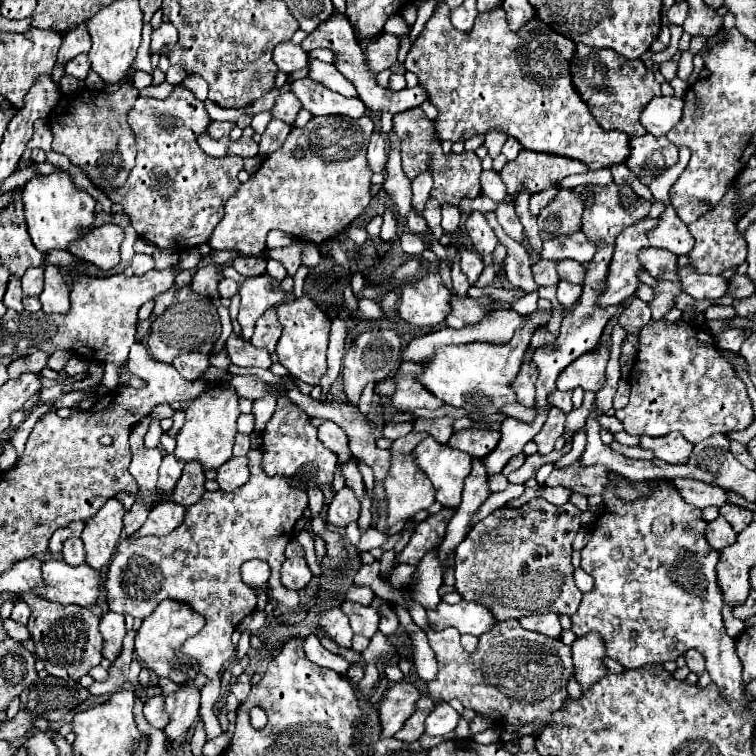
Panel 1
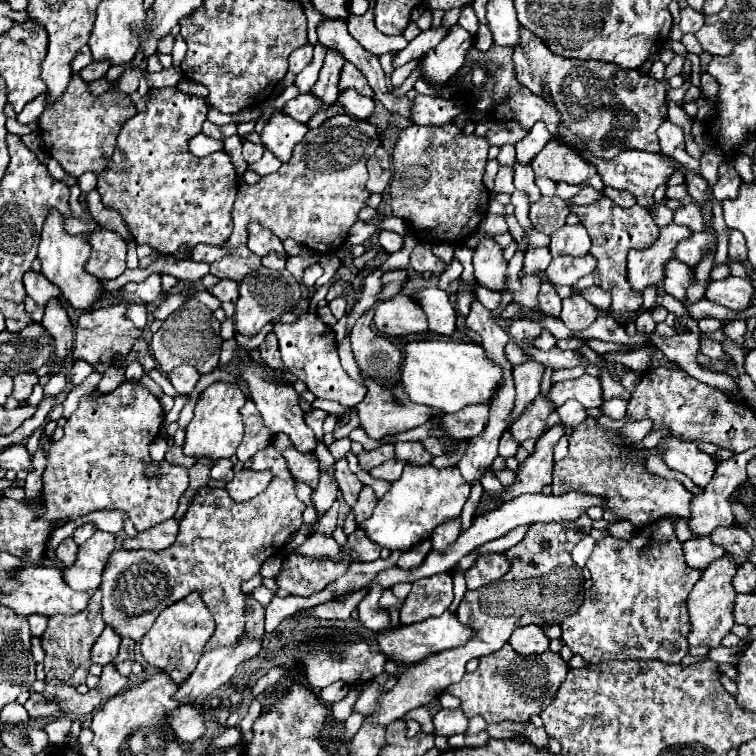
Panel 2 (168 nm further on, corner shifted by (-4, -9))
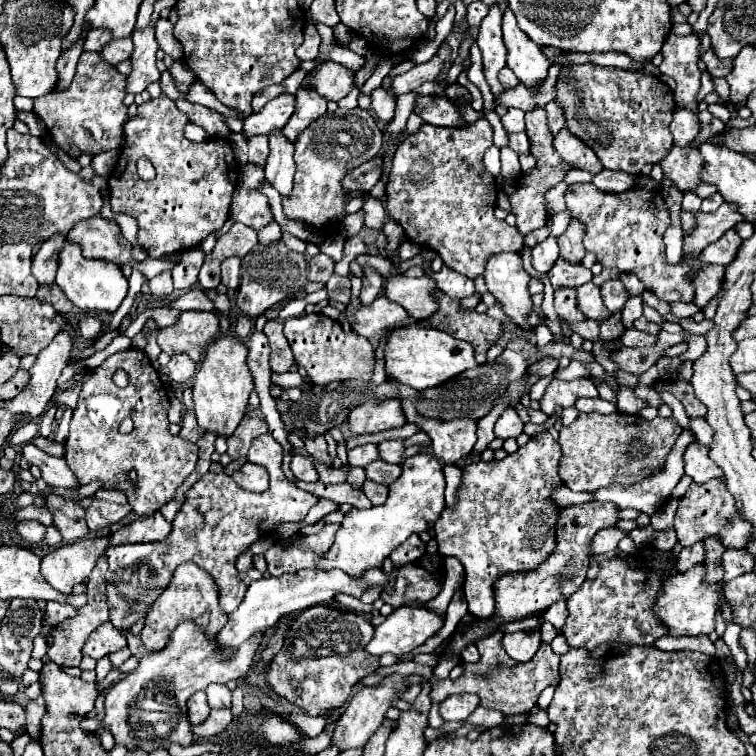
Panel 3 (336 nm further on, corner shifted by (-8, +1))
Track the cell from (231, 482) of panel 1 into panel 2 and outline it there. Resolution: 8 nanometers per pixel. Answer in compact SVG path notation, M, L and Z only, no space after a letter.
M244 468L234 474L234 480L226 484L226 490L234 502L246 502L258 496L270 482L268 472L256 472L252 468Z

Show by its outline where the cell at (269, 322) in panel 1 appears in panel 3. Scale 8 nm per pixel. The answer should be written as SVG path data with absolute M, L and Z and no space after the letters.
M268 320L264 330L270 342L270 370L272 374L282 374L288 372L290 366L294 364L294 356L290 350L290 344L286 340L286 336L282 334L282 322L280 320Z

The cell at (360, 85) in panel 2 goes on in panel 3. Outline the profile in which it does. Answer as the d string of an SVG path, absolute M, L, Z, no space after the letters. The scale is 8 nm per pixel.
M328 60L312 70L300 88L316 88L316 92L320 92L320 96L326 100L340 100L352 90L352 78L352 70L346 70L342 64Z

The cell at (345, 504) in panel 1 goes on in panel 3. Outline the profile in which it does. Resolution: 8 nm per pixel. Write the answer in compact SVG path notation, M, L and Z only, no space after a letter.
M366 480L362 490L364 490L364 494L368 496L368 500L370 500L374 506L384 504L384 500L386 500L386 496L388 496L388 486L376 484L376 482L372 482L372 480Z

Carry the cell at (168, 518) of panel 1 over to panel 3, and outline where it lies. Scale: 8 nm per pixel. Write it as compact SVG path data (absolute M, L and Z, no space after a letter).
M160 512L150 514L146 518L138 518L110 536L108 546L120 546L120 544L146 544L146 542L160 542L170 534L172 524L164 520Z

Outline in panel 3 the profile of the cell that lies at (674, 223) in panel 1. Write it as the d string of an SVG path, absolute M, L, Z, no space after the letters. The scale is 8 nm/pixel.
M728 230L720 240L704 248L704 252L700 254L700 260L710 262L710 264L728 266L732 262L732 256L736 256L736 248L740 248L740 244L742 244L742 238L734 230Z

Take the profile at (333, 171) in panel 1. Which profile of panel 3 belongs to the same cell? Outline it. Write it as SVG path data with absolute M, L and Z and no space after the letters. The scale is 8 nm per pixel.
M338 108L334 114L316 120L296 140L296 182L292 194L282 200L284 214L314 228L322 228L324 224L342 216L346 206L346 192L340 184L342 178L354 166L372 160L380 152L380 146L382 132L376 126L374 116L366 110Z

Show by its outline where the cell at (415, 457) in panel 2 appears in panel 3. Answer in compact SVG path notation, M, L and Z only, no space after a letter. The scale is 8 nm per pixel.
M388 440L388 442L382 442L378 444L378 452L380 452L380 458L384 462L390 462L390 464L398 464L402 454L404 454L404 446L402 446L402 440Z

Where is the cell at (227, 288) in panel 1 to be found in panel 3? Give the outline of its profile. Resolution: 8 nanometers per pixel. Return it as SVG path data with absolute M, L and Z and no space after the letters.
M230 256L222 262L222 284L236 290L240 284L240 258Z

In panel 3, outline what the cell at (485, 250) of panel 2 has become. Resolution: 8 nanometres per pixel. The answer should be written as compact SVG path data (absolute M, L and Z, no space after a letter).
M502 252L488 260L484 280L488 290L502 304L502 310L510 320L522 328L532 332L534 328L528 324L528 314L532 312L532 296L528 292L530 274L522 268L520 254Z

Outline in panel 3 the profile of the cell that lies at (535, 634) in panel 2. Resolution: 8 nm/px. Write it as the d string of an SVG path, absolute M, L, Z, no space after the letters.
M514 632L514 634L504 634L502 646L506 654L516 660L516 662L528 662L536 654L540 646L540 634L526 634L526 632Z

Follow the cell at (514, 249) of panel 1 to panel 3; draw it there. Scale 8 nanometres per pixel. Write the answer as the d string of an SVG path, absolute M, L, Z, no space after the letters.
M572 288L554 292L554 310L564 320L584 320L584 314L576 308L576 290Z

